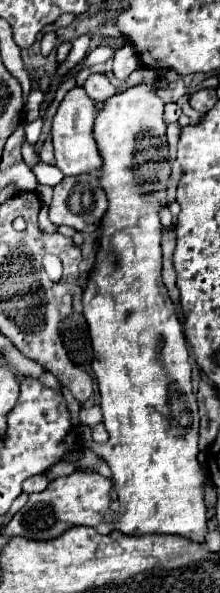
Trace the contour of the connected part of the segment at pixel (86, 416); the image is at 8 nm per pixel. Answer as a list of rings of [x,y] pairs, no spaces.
[[[93,405],[89,409],[81,409],[81,425],[95,427],[101,421],[103,421],[103,415],[101,415],[101,407],[99,405]]]

